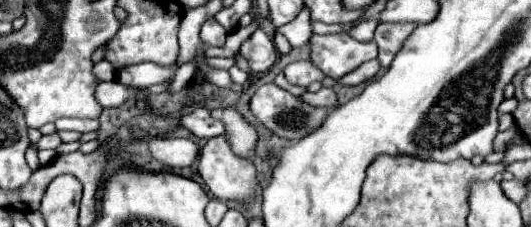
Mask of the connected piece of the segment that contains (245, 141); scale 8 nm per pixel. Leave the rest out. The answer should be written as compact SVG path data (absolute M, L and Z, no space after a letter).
M219 107L213 111L217 113L217 117L213 117L213 119L221 119L225 123L225 133L229 137L231 149L239 157L249 159L257 144L258 135L255 129L241 117L241 113L237 113L231 107Z

